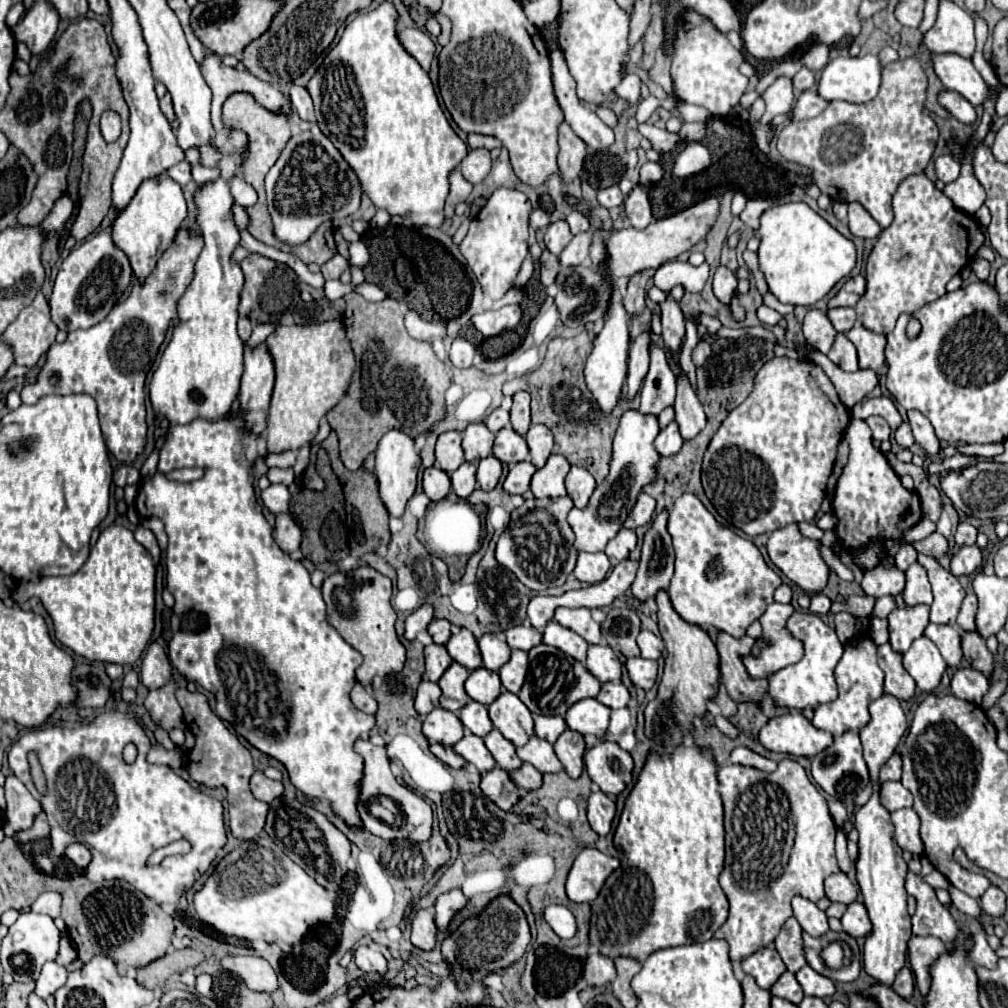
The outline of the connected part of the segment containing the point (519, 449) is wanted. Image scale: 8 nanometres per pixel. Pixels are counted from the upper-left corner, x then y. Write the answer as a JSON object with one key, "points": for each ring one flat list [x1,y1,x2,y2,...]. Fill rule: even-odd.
{"points":[[511,425,503,427,497,437,495,437,495,445,493,445,493,455,501,461,501,463,519,463,525,461,529,457,529,447,523,435,515,433]]}

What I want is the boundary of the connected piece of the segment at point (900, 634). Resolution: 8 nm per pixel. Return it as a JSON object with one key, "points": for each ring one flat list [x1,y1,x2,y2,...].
{"points":[[901,607,893,609,887,617,889,621,889,643,897,653,905,653,909,645,919,639,929,623,929,607]]}

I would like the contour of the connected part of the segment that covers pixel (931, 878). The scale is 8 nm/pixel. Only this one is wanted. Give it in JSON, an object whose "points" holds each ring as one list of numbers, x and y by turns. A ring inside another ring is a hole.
{"points":[[933,871,933,873,929,873,927,877,923,877,923,881,925,883,929,883,933,889,937,889,937,887,941,887,941,889,947,889,949,887,949,881,939,873,939,871]]}

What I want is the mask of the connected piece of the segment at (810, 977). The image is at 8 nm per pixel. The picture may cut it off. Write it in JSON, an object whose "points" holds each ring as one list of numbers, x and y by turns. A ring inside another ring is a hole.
{"points":[[809,965,801,967,797,973,797,981,803,987,805,995,813,995,813,997,831,997,835,993,835,983,829,977,823,977,821,973,817,973,815,969,811,969]]}

